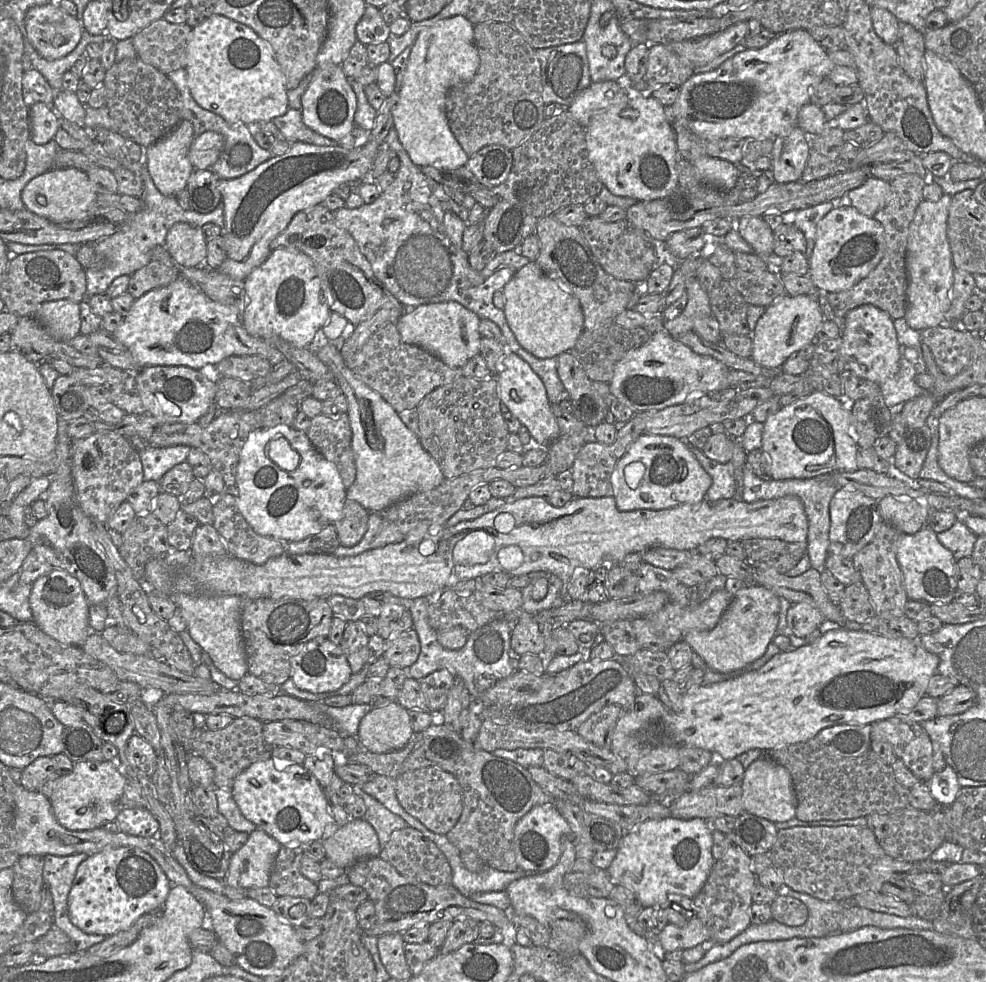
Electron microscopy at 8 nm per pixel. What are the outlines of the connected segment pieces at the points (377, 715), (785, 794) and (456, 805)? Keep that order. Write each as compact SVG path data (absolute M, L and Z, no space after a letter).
M398 702L372 708L360 721L357 737L363 748L375 753L402 749L412 736L408 710Z
M763 753L745 769L741 787L745 812L773 823L788 821L795 817L797 798L791 775L785 767L763 756Z
M428 766L403 773L395 779L396 796L403 809L426 828L446 835L462 813L462 788L451 773Z

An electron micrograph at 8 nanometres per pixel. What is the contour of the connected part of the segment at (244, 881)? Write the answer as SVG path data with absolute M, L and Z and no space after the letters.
M263 830L252 831L242 848L232 854L225 884L244 889L269 886L280 847L281 844Z

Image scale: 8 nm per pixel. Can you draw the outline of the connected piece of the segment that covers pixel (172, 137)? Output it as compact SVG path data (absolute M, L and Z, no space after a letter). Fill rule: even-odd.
M182 120L167 135L147 147L148 170L161 194L175 196L187 187L195 170L188 158L194 139L192 123Z

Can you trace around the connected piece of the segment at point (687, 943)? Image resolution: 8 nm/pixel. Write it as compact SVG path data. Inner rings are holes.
M695 915L684 926L676 926L669 922L659 932L658 938L661 956L663 952L684 950L711 941L708 929Z

